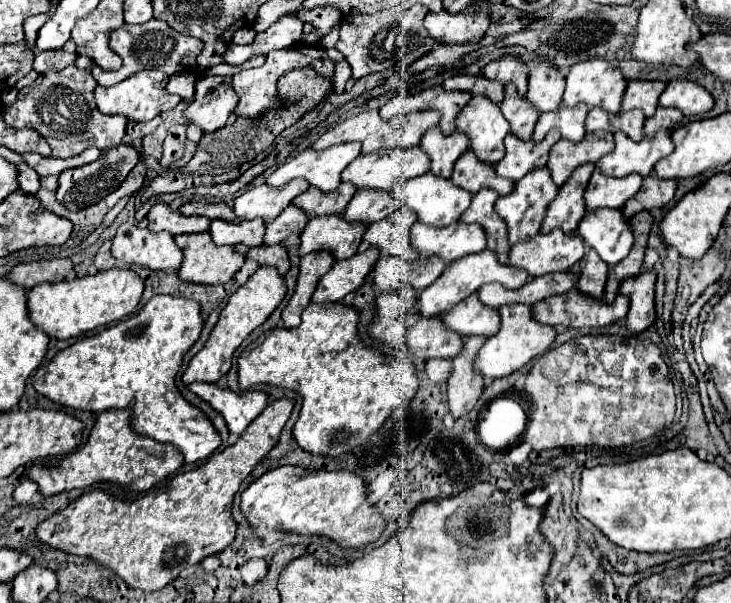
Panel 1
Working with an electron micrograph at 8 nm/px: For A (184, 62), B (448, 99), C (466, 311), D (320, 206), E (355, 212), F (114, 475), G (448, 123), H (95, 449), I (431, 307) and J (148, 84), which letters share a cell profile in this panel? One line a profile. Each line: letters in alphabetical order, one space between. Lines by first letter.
A
B G
C
D
E
F H
I
J

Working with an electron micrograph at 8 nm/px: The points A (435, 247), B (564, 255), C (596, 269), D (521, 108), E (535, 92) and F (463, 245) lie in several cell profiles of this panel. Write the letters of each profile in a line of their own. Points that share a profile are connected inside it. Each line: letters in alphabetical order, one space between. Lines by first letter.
A F
B
C
D
E

